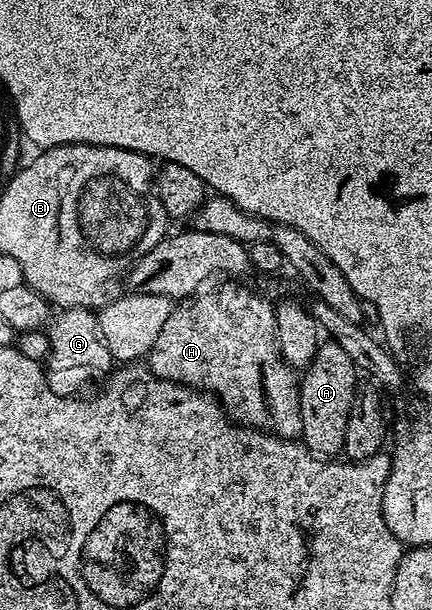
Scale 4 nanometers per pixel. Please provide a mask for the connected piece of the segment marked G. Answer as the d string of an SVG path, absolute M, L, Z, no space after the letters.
M67 308L58 311L48 325L49 359L44 361L49 389L60 396L76 397L96 380L104 381L114 371L115 361L103 338L100 315L91 308Z

